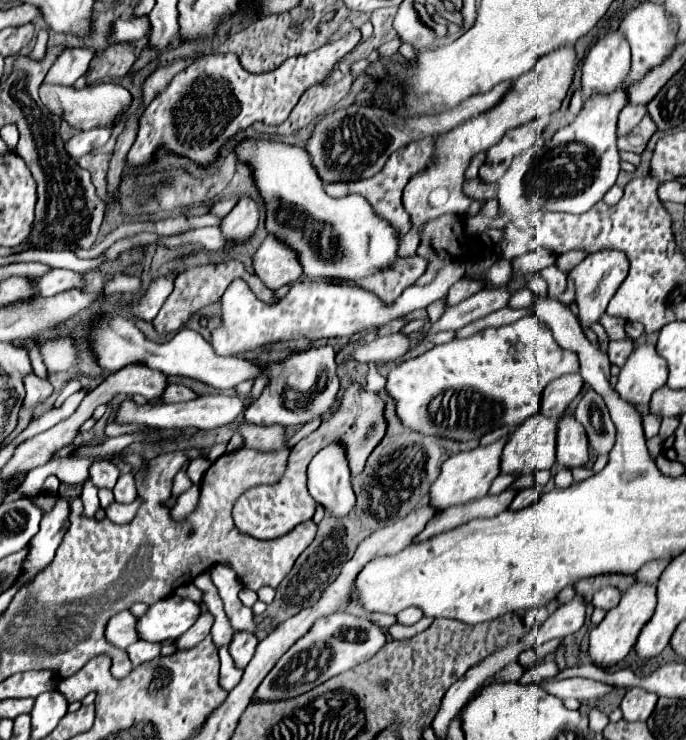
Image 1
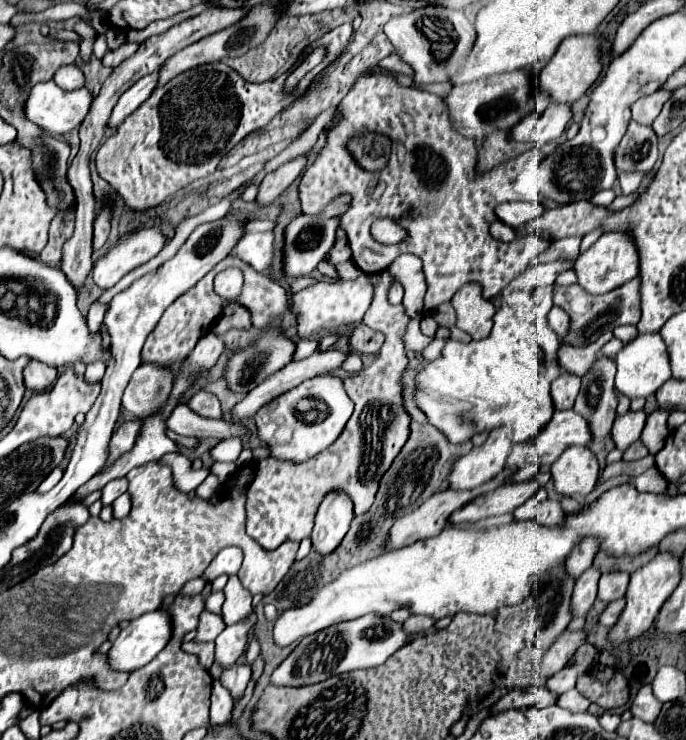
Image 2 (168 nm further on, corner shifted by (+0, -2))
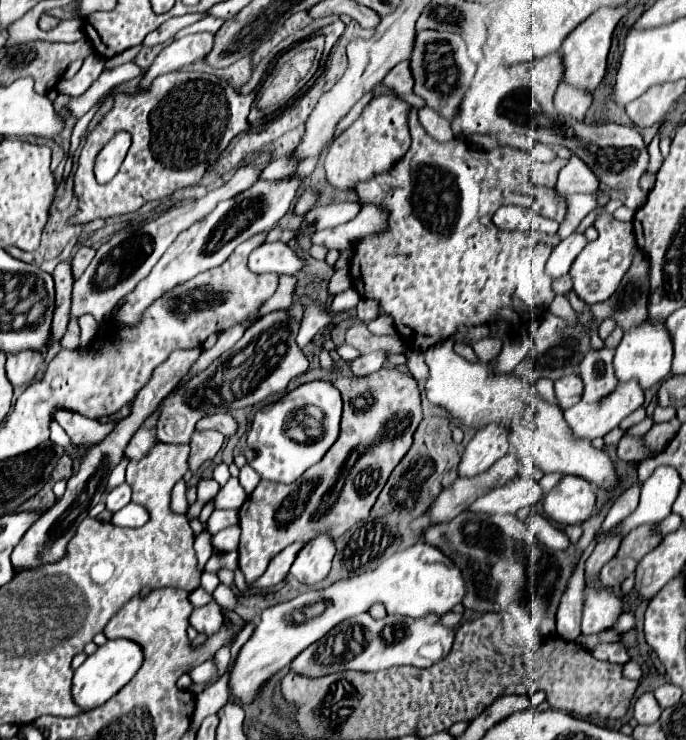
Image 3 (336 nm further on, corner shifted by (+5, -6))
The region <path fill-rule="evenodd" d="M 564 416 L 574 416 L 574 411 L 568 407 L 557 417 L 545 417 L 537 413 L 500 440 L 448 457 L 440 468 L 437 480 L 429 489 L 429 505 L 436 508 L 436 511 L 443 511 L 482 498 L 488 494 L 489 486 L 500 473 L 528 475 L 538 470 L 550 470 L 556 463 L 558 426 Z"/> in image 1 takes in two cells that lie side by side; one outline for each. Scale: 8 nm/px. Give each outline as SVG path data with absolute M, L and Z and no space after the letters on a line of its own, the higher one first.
M568 407L557 417L545 417L537 413L524 420L516 429L511 430L509 440L502 452L500 473L528 475L538 470L550 470L556 463L558 426L564 416L574 416L574 411Z
M508 434L489 445L479 445L474 450L456 453L444 460L437 480L429 489L429 505L436 508L436 511L443 511L486 496L489 486L500 475L501 456L509 437Z

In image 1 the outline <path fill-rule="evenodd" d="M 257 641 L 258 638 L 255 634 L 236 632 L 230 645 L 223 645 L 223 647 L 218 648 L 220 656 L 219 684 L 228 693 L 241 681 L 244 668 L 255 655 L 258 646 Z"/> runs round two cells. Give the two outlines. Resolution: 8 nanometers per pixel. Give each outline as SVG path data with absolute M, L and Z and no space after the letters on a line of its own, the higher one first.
M236 632L233 635L228 652L231 654L231 659L235 666L239 669L244 669L255 655L256 647L258 646L258 638L255 634L247 632Z
M228 645L218 648L218 654L220 656L219 684L229 693L241 681L244 669L235 666L228 652Z

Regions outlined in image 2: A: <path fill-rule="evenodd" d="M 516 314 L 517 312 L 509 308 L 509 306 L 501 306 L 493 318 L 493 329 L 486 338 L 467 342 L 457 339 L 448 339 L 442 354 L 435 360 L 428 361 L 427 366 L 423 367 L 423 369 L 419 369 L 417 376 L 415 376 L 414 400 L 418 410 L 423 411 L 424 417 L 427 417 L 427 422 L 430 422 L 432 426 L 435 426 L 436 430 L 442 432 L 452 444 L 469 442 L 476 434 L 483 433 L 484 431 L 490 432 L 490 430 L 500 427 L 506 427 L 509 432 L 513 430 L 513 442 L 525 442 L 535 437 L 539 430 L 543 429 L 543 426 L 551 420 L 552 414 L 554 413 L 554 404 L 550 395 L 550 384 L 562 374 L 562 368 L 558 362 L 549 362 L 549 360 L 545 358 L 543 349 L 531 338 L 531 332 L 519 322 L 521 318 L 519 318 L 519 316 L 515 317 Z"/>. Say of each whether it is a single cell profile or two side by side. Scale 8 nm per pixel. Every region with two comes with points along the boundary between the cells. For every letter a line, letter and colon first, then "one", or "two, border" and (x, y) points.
A: one

